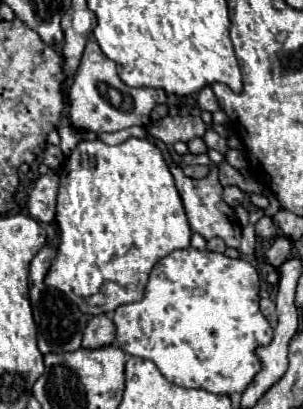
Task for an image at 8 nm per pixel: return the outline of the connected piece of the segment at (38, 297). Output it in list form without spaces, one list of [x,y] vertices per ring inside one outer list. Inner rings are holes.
[[[44,245],[30,265],[30,305],[38,327],[38,349],[42,353],[66,353],[66,351],[80,349],[82,331],[86,329],[86,321],[88,321],[86,315],[72,301],[68,301],[60,291],[44,285],[44,277],[54,257],[56,257],[56,247]]]

